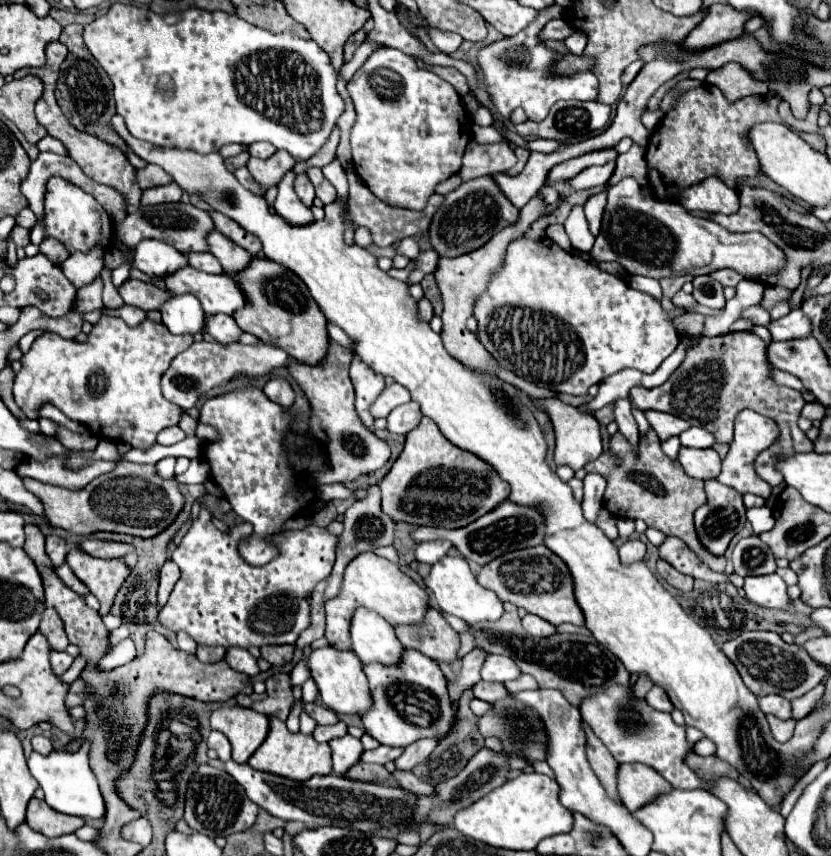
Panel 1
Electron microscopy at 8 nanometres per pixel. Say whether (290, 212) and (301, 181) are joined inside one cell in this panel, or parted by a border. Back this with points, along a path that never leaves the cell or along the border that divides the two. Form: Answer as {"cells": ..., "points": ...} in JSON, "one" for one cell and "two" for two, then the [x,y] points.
{"cells":"two","points":[[296,176],[293,184],[293,190],[295,191],[295,194],[299,197],[299,200],[301,200],[301,202],[303,202],[305,206],[311,207]]}

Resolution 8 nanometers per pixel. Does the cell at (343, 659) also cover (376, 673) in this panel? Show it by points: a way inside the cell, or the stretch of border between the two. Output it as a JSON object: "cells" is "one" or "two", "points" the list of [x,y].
{"cells":"two","points":[[358,714],[366,712],[372,704],[371,693],[368,691],[368,680],[363,672],[362,663]]}

